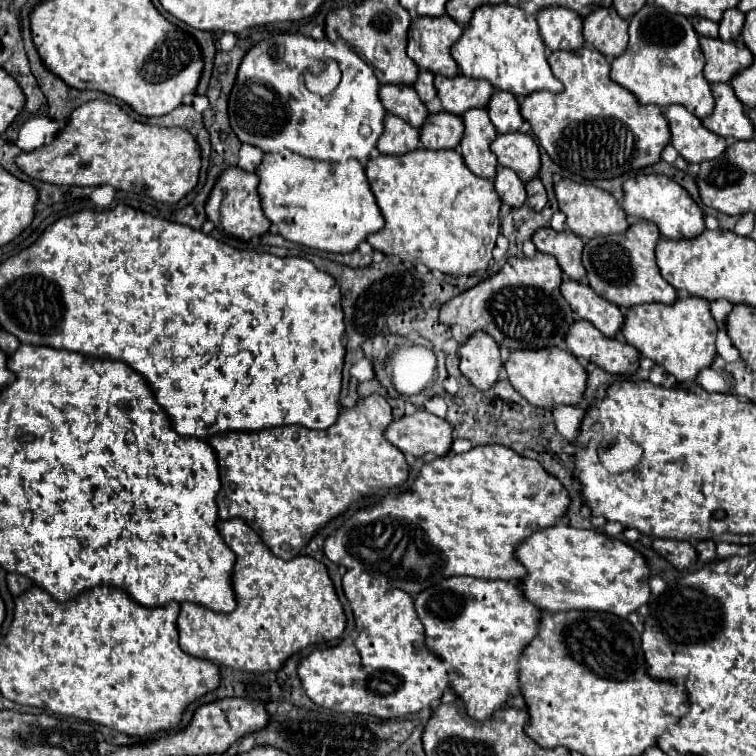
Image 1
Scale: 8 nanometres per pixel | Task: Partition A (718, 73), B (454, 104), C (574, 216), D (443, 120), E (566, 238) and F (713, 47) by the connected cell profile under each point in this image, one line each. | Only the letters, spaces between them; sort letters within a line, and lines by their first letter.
A F
B
C
D
E

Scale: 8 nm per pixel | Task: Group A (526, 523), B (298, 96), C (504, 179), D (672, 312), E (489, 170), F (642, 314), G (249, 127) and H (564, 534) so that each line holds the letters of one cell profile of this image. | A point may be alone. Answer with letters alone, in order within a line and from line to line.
A
B G
C
D F
E
H

